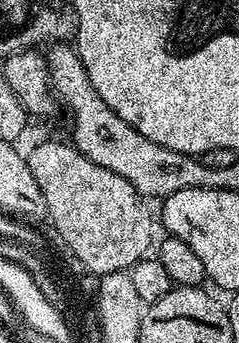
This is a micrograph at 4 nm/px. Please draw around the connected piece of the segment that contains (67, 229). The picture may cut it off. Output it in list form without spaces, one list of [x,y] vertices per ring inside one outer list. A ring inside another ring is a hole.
[[[68,141],[40,143],[32,152],[27,152],[26,158],[30,173],[34,173],[34,181],[38,181],[38,189],[42,189],[47,218],[52,218],[52,227],[60,234],[59,242],[68,248],[71,258],[75,262],[77,259],[90,274],[101,277],[115,271],[128,271],[149,254],[154,215],[148,212],[149,204],[136,192],[134,185],[126,181],[126,177],[118,177],[118,173],[110,173],[110,169],[102,169],[102,165],[94,165],[90,157],[83,155]]]

